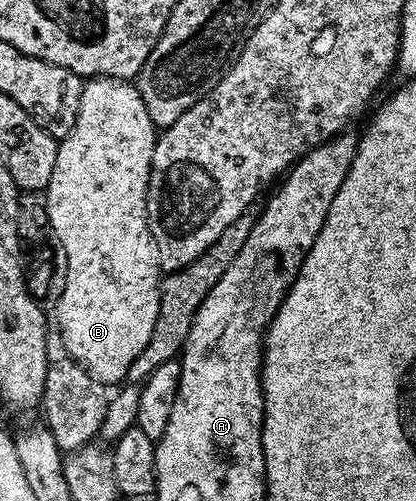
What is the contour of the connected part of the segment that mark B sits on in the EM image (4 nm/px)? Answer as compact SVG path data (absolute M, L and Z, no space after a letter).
M97 77L89 80L80 92L80 114L72 124L72 130L67 137L59 142L56 150L56 162L54 171L50 175L50 183L46 190L48 202L47 228L56 236L60 249L64 252L63 260L66 262L66 287L62 287L62 299L58 299L56 310L58 311L58 323L60 334L66 343L66 351L86 372L99 381L105 387L111 387L115 381L123 382L127 378L134 359L138 359L140 352L150 343L150 335L154 335L154 323L158 319L158 307L160 306L160 282L162 270L156 244L152 238L152 232L148 226L148 176L152 170L152 156L158 136L157 126L152 124L150 115L146 111L146 103L142 103L142 95L136 90L131 80L118 81L114 77Z

